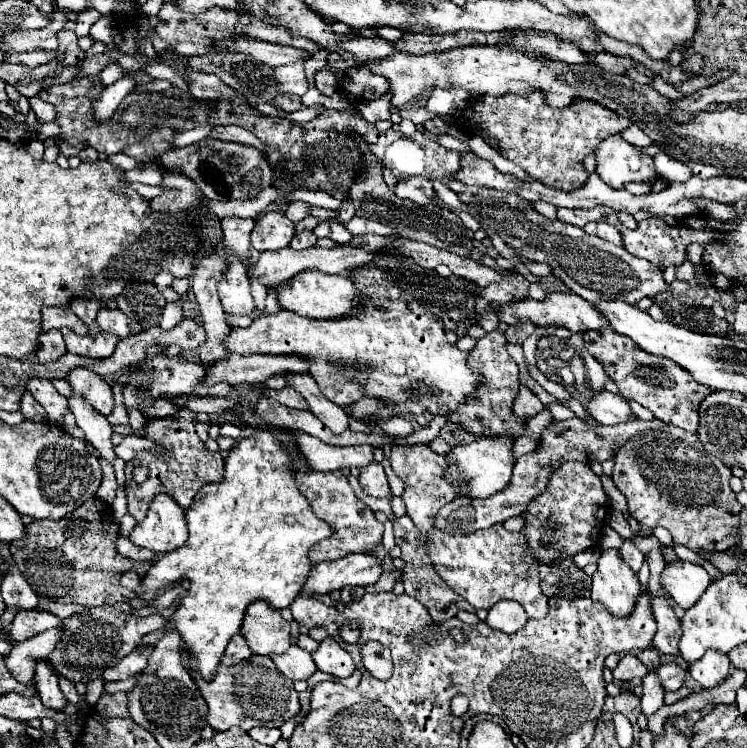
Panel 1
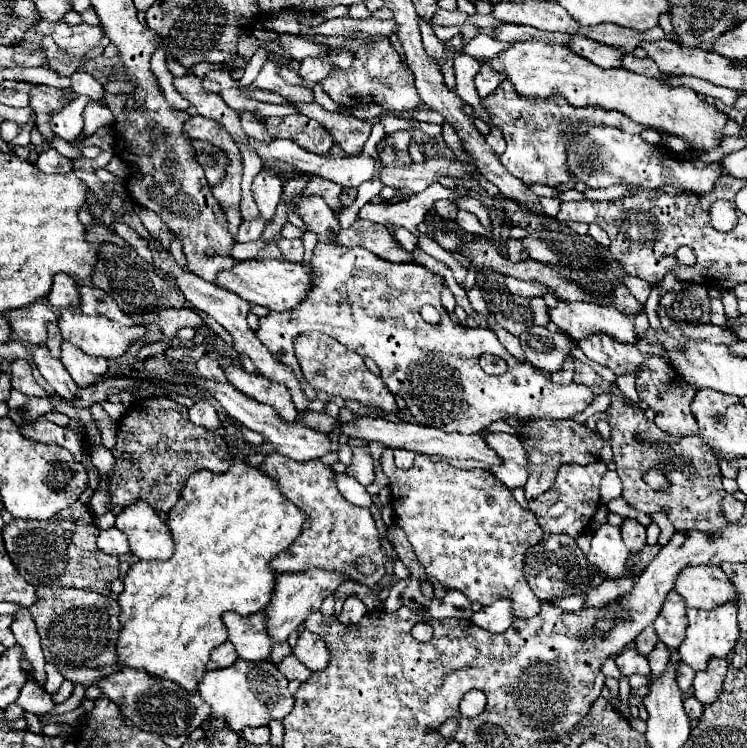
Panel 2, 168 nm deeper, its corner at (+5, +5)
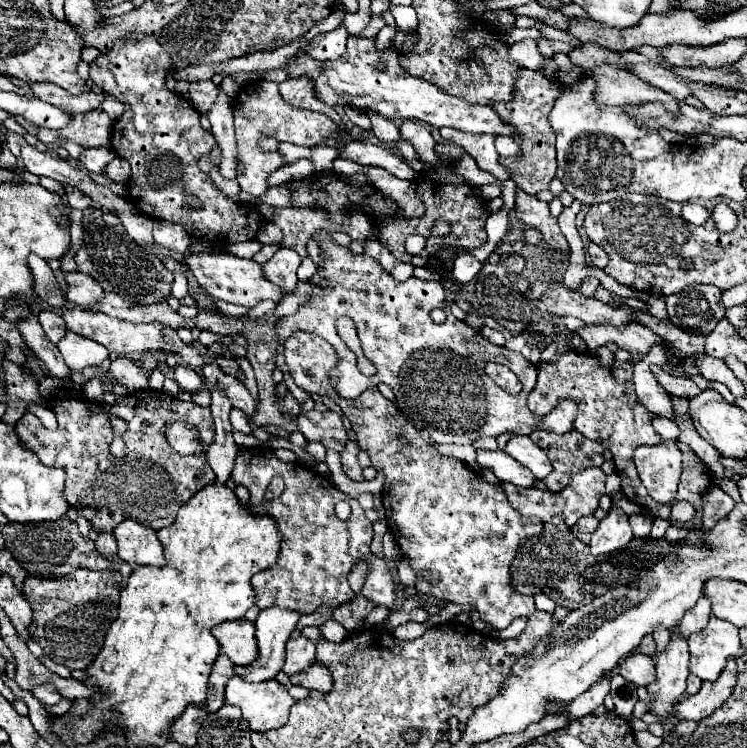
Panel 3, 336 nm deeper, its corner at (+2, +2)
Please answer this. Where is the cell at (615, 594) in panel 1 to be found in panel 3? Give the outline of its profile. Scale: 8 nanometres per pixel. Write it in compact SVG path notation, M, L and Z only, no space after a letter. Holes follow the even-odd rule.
M612 506L606 518L600 520L596 532L592 534L590 550L594 556L602 556L624 548L630 540L632 540L632 528L628 522L628 514Z

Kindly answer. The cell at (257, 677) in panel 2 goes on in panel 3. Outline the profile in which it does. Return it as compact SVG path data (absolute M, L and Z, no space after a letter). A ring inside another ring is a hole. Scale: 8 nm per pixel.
M232 676L226 686L226 702L242 710L254 732L268 732L288 722L290 708L296 700L278 680L250 684Z

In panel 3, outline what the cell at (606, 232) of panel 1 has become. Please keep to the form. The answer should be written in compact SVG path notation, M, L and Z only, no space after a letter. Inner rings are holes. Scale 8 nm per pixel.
M588 244L588 254L590 254L590 260L592 260L592 264L596 266L596 268L606 268L606 264L608 264L608 256L606 256L606 252L602 250L602 248L598 248L598 244Z

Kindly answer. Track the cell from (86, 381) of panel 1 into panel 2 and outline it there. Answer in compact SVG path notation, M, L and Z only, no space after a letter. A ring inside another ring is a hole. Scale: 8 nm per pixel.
M71 343L61 345L61 363L81 389L101 381L101 377L107 373L107 359L91 357L81 349L75 349Z

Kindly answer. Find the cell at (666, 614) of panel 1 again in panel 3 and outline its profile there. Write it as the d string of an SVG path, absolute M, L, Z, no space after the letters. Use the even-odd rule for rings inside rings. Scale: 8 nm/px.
M702 596L702 600L698 600L698 604L690 612L686 612L686 616L682 616L682 620L680 620L682 636L688 638L690 634L706 628L708 618L710 618L710 600L706 596Z

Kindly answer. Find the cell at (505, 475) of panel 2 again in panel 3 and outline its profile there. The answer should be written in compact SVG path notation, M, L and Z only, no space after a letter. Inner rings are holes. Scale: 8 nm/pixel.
M512 436L506 444L506 454L526 466L538 480L544 480L552 472L552 464L546 452L530 440L530 436Z

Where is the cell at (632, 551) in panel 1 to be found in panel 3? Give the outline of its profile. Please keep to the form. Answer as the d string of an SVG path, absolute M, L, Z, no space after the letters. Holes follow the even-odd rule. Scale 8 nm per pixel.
M644 512L632 514L632 516L630 516L630 526L632 526L636 538L648 536L648 534L650 534L650 528L652 528L652 518L650 518L648 514L644 514Z

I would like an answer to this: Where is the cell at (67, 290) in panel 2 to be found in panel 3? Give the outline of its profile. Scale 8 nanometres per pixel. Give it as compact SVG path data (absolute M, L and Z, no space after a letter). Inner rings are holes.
M30 254L28 256L28 268L30 268L30 274L34 278L34 294L40 296L50 306L60 308L66 302L66 298L60 294L58 282L56 282L54 272L48 266L48 262L38 258L38 256L34 256L34 254Z

